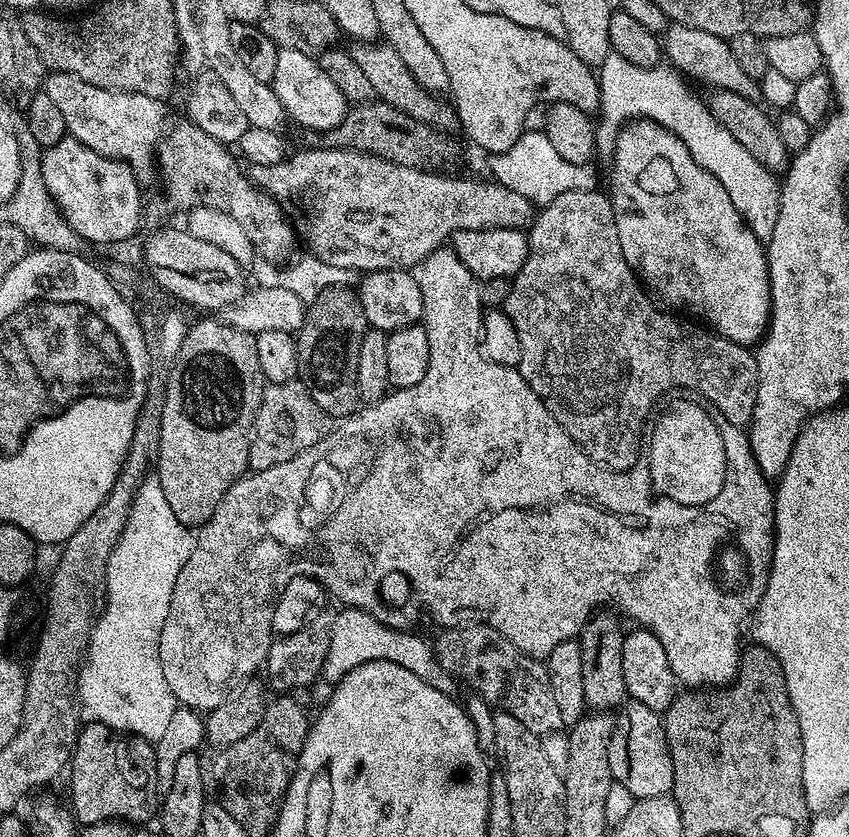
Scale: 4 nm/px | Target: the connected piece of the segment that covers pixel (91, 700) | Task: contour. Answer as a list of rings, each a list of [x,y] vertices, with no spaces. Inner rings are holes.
[[[145,479],[130,506],[124,535],[118,538],[106,561],[106,568],[112,575],[112,585],[108,588],[108,601],[105,604],[103,601],[102,611],[95,617],[92,638],[88,641],[88,651],[78,673],[78,703],[85,721],[105,724],[116,732],[139,736],[149,742],[162,738],[166,725],[170,723],[170,718],[174,718],[178,707],[162,674],[162,626],[170,610],[174,584],[178,581],[178,574],[182,574],[182,566],[186,566],[193,543],[193,533],[182,522],[178,522],[174,510],[170,510],[170,502],[166,502],[166,494],[162,494],[159,479]]]

